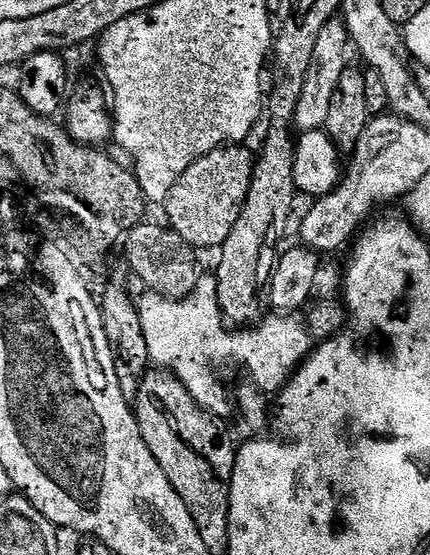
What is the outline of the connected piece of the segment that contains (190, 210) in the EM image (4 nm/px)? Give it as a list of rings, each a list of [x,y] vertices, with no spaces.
[[[236,143],[212,150],[204,154],[204,158],[192,162],[166,199],[164,211],[169,227],[195,250],[221,249],[228,234],[232,234],[232,226],[236,226],[236,218],[240,218],[248,198],[255,159],[253,151],[250,153],[246,146]]]

